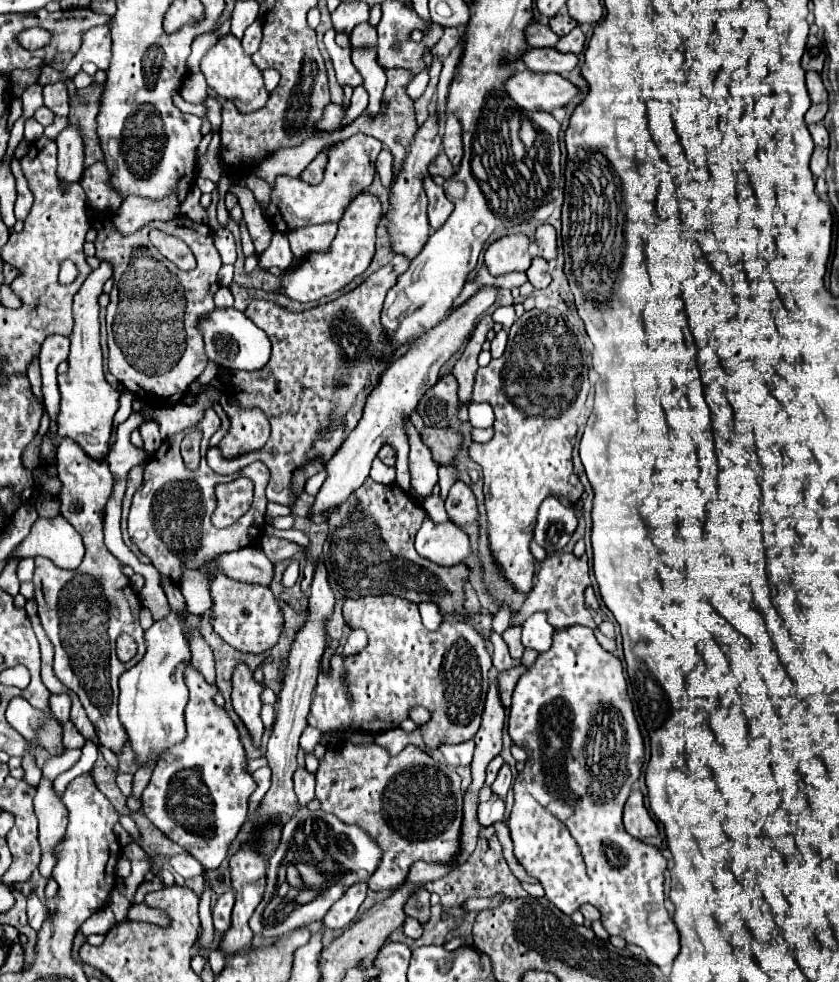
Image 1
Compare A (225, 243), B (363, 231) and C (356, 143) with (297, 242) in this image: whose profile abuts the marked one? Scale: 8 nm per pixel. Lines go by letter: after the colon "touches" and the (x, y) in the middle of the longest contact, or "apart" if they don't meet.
A: apart
B: touches (328, 249)
C: touches (311, 224)

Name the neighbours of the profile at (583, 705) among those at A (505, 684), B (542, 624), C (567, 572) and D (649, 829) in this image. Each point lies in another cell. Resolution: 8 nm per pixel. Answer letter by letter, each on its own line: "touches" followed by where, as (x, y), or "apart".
A: touches (515, 686)
B: touches (551, 643)
C: touches (577, 624)
D: touches (622, 821)

